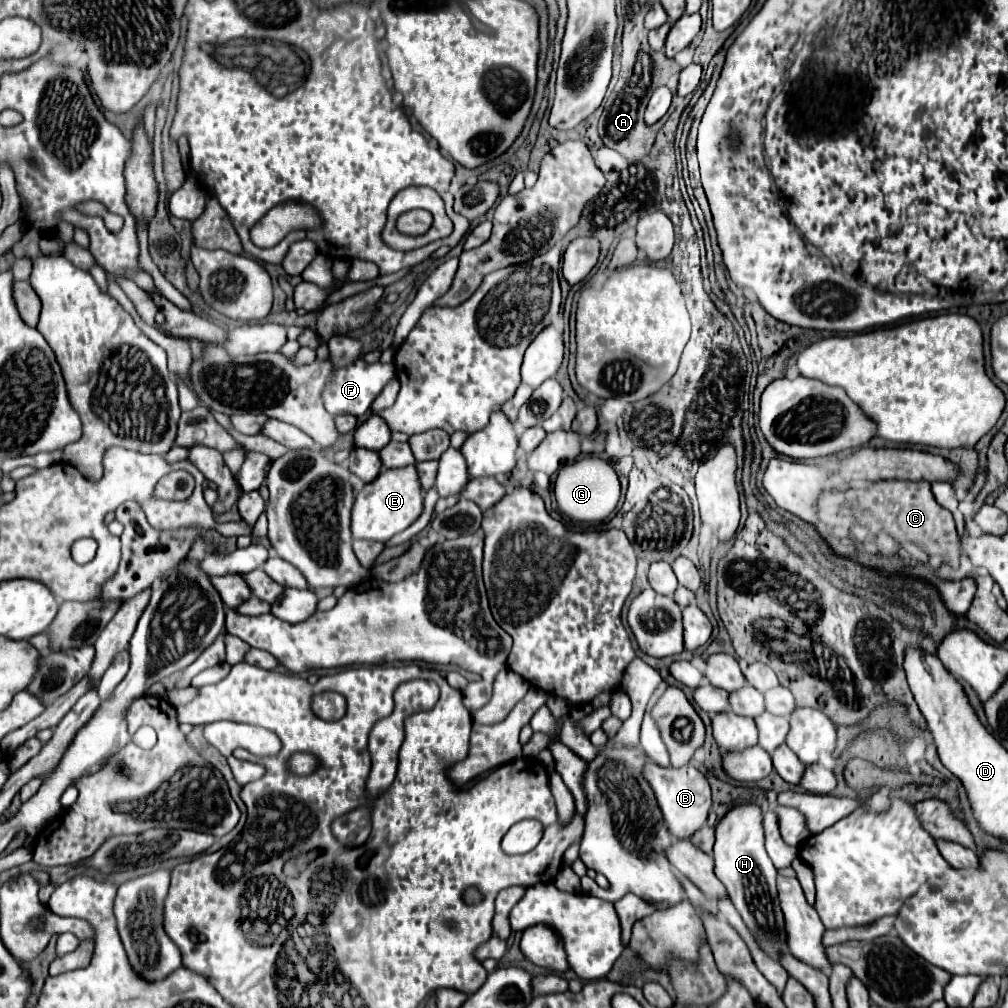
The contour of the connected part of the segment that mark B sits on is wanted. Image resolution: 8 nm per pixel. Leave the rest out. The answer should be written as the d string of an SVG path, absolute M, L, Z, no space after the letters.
M648 759L642 769L642 775L648 781L648 785L652 787L654 795L658 799L658 805L664 813L666 825L674 837L690 837L694 831L698 831L706 823L706 817L708 817L708 811L712 805L712 797L710 797L710 785L700 769L696 769L694 765L684 765L680 769L674 769L674 767L664 769Z

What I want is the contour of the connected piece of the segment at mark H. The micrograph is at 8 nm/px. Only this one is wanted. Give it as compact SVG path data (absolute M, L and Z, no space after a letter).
M740 805L724 815L716 825L716 843L714 843L714 873L728 891L730 901L744 919L752 937L760 949L772 957L780 959L786 949L786 921L780 909L780 899L776 891L776 867L772 865L764 849L764 829L762 829L762 811L756 805Z

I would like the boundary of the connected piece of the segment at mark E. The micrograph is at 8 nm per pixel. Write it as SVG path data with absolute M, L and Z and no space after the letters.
M408 465L404 469L384 469L372 483L356 495L352 507L352 537L368 541L390 541L396 533L410 527L422 513L420 483L416 479L416 467Z

